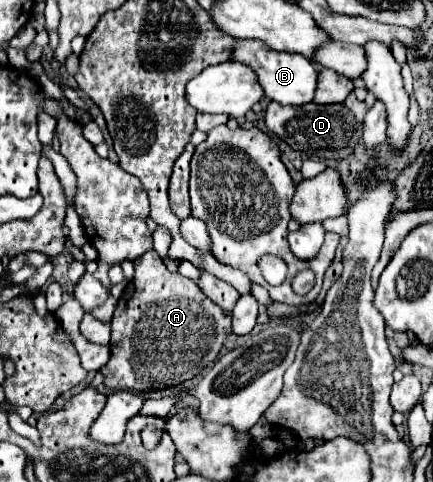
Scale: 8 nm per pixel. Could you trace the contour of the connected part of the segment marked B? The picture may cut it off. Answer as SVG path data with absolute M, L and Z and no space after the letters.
M237 39L231 51L231 61L239 61L251 67L257 73L259 85L271 101L279 101L281 105L305 105L313 101L317 71L311 61L299 53L275 51L261 39Z

